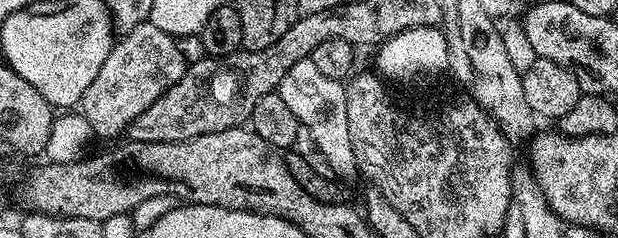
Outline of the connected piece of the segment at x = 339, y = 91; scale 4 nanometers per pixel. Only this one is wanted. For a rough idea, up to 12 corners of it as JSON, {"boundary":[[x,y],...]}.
{"boundary":[[311,59],[294,63],[280,98],[333,174],[357,172],[347,88]]}

